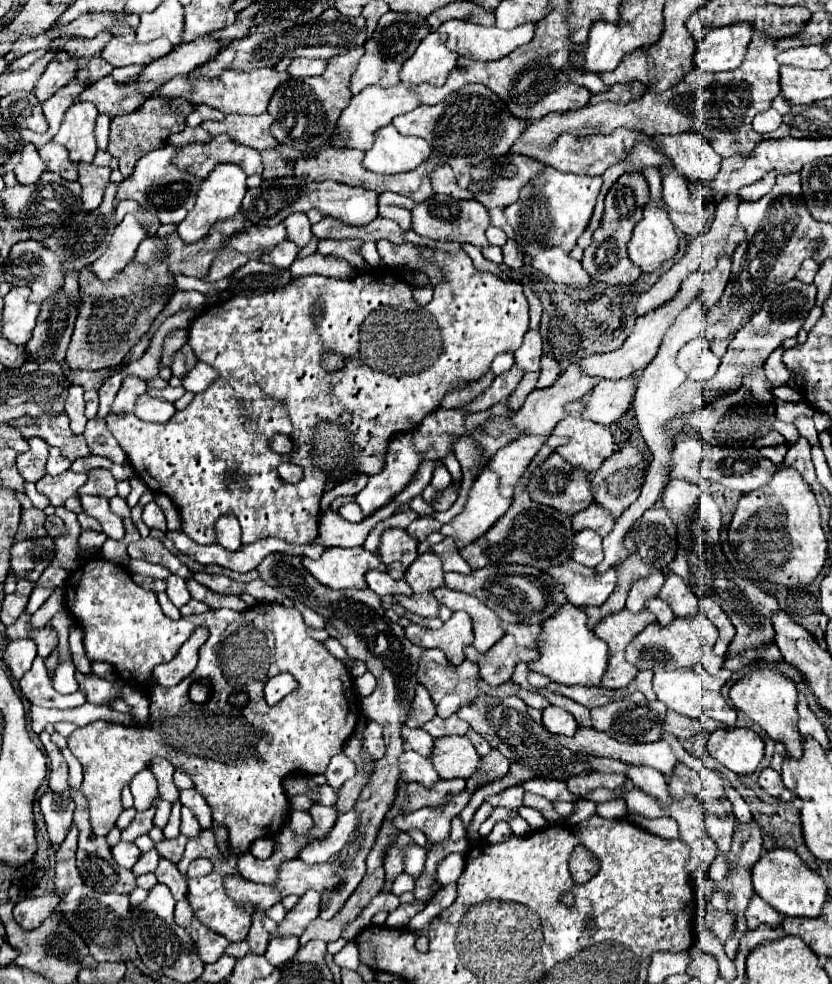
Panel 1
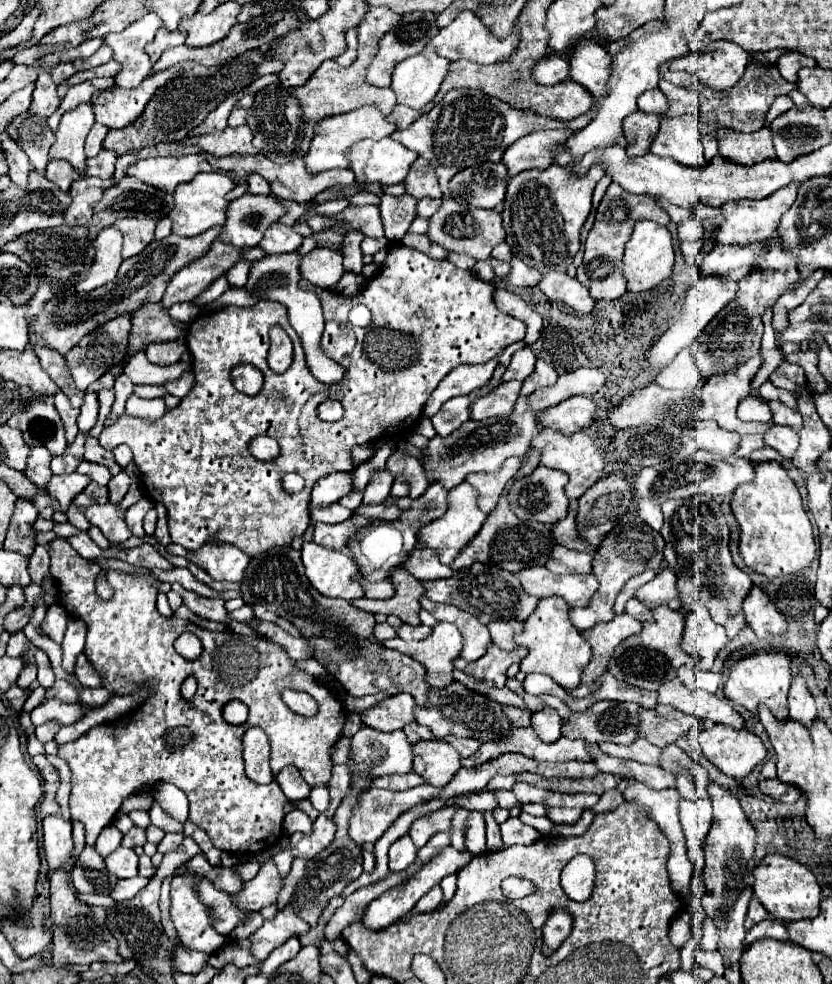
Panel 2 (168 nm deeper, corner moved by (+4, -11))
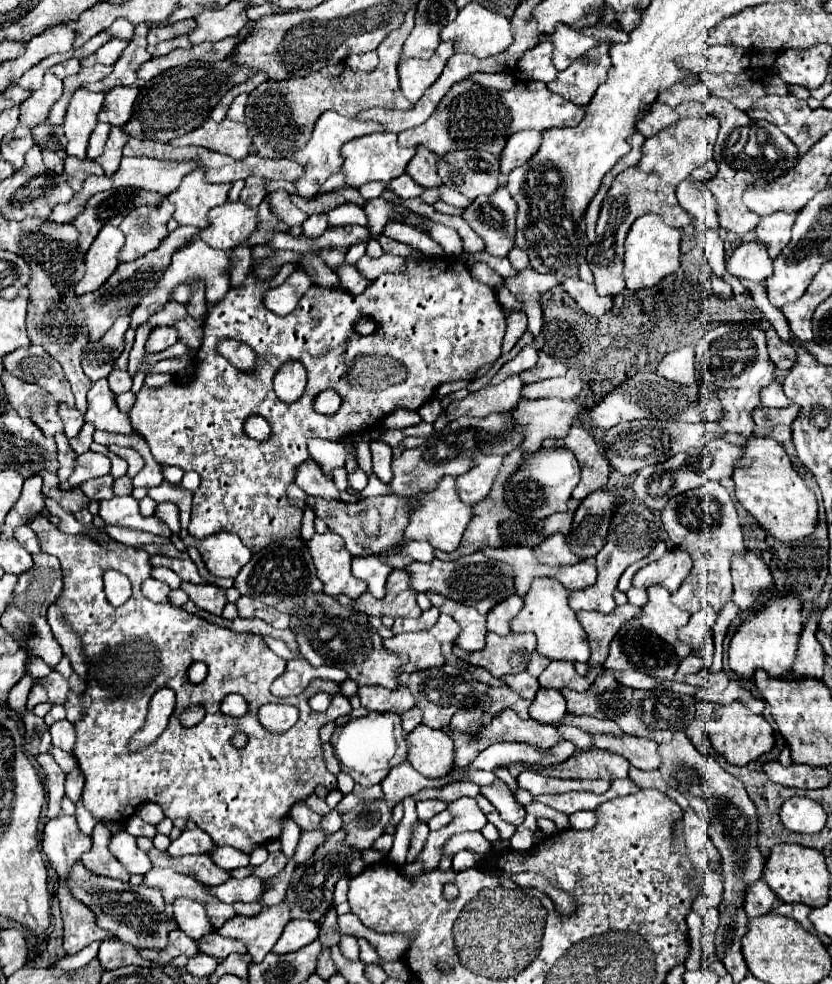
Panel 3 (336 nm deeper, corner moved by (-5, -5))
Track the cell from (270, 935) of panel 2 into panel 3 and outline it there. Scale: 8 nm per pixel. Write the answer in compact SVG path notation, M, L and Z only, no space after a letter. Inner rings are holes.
M281 902L277 906L267 906L259 916L245 918L235 916L223 924L217 932L227 938L241 940L253 962L263 962L263 958L271 952L279 936L283 934L283 928L291 922L291 908L287 902Z

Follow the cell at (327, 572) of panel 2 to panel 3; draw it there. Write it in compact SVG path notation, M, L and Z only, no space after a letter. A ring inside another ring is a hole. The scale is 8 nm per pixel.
M335 532L315 534L307 542L313 564L317 568L319 580L325 584L325 594L339 596L345 594L349 598L359 598L363 592L367 592L367 582L353 578L351 574L351 560L353 556L347 552L343 538Z

